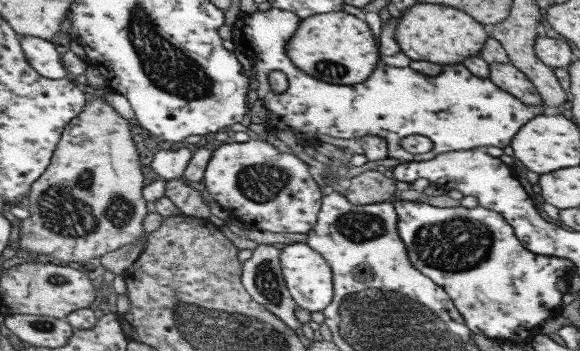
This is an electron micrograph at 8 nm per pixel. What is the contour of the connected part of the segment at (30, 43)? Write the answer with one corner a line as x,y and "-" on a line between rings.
23,35
18,37
18,41
25,60
37,74
53,80
65,78
66,70
60,63
61,48
52,40

